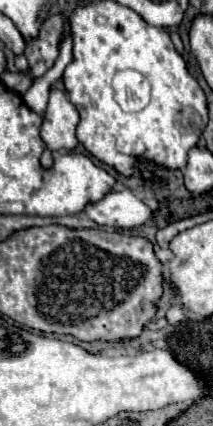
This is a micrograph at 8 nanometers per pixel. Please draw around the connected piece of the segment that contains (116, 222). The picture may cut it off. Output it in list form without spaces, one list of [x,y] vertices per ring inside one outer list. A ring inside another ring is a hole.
[[[112,189],[100,201],[86,203],[84,213],[104,227],[140,227],[152,217],[152,209],[146,207],[132,191]]]

